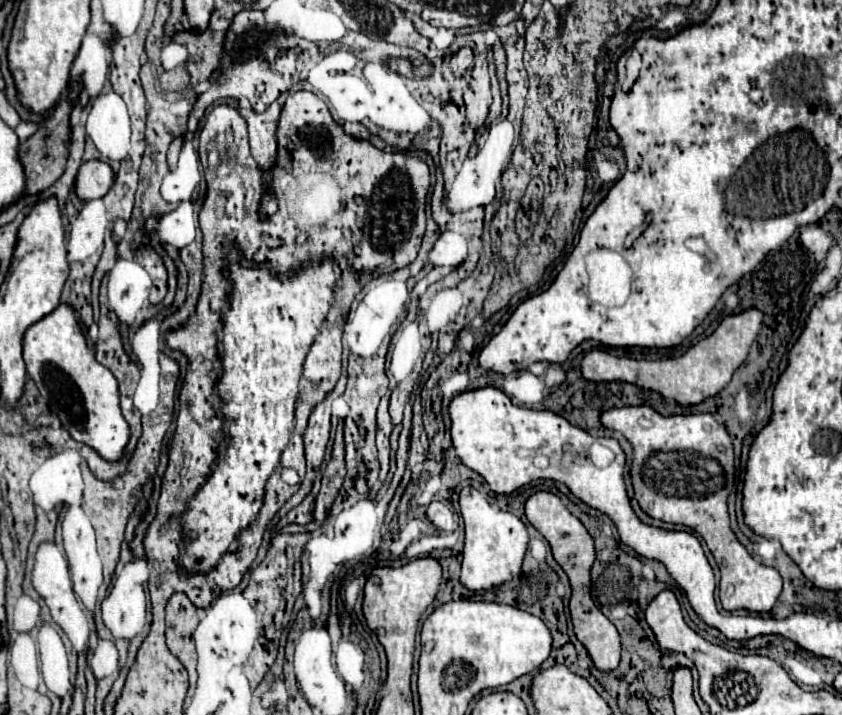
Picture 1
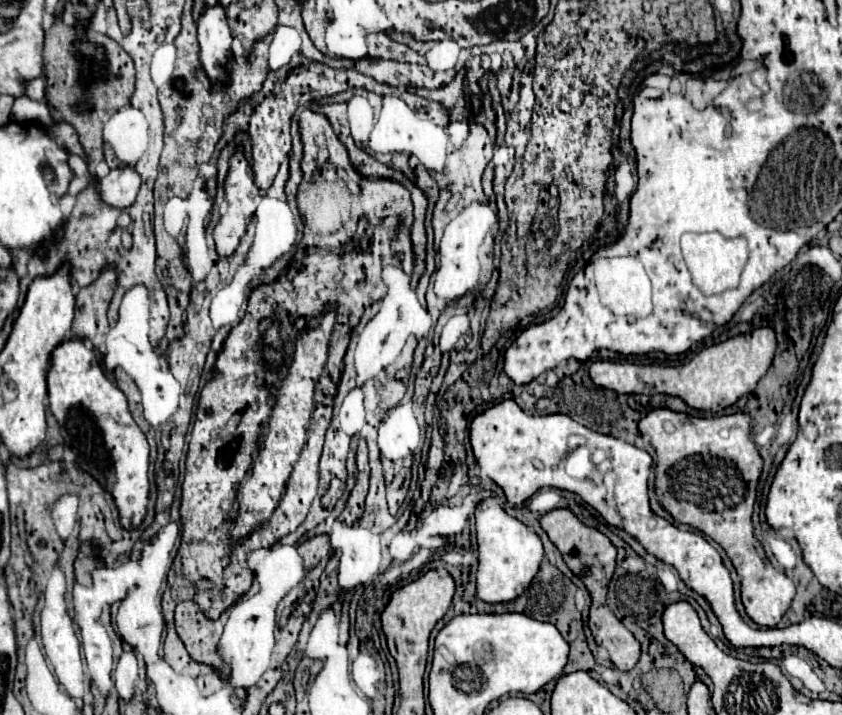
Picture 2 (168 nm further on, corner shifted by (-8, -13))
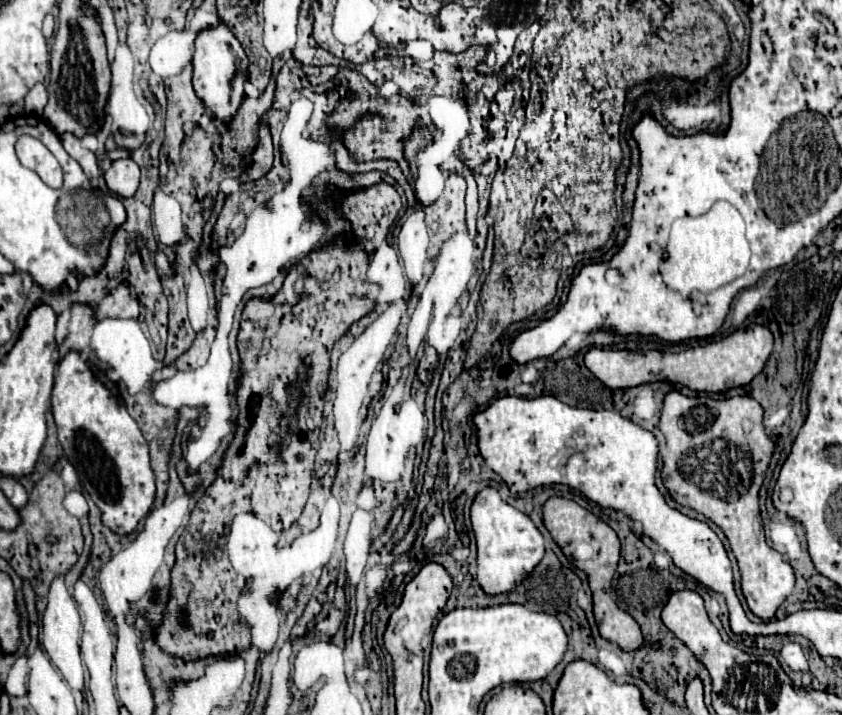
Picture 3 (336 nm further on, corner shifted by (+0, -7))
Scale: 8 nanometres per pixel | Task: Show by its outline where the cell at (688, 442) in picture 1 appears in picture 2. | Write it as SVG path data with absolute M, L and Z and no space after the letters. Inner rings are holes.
M656 409L656 411L648 413L648 415L640 421L638 427L640 427L640 433L648 433L648 435L650 435L650 441L652 441L656 453L658 453L658 461L656 461L656 463L658 463L658 467L656 467L656 495L658 495L660 503L664 505L664 509L670 511L670 515L672 515L676 521L700 529L704 535L712 537L716 543L720 543L720 545L724 547L724 551L726 551L728 557L732 559L732 563L734 563L738 575L742 577L742 603L744 603L744 607L746 607L746 613L750 615L750 619L752 619L756 625L762 625L762 627L776 627L776 625L780 623L780 619L784 617L784 613L788 611L788 607L790 607L790 603L792 603L792 599L794 599L794 595L796 595L796 587L794 587L794 583L792 583L782 571L774 569L774 565L768 561L768 557L766 557L766 561L764 561L764 555L766 555L766 553L764 553L760 541L756 541L756 537L754 537L752 511L754 511L754 503L756 503L756 487L758 487L758 479L760 479L760 475L762 475L762 463L764 463L764 461L762 461L762 457L760 457L760 453L758 453L754 441L750 439L750 433L752 433L750 415L746 415L746 413L734 413L734 415L722 415L722 417L708 417L708 419L706 419L706 417L692 417L692 415L688 415L688 413L676 413L676 411L672 411L672 409Z

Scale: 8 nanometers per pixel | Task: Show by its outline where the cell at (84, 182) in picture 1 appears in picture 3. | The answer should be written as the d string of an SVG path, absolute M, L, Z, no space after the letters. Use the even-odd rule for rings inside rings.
M118 159L104 173L104 181L108 189L118 197L132 197L138 189L140 169L132 159Z

